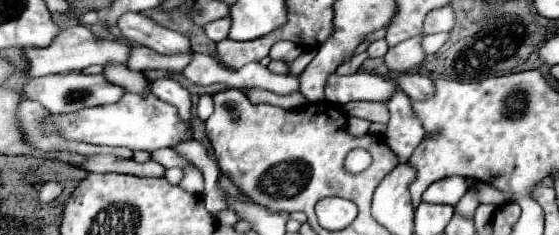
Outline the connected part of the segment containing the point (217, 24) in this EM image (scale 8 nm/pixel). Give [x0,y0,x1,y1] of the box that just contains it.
[203,17,229,43]

